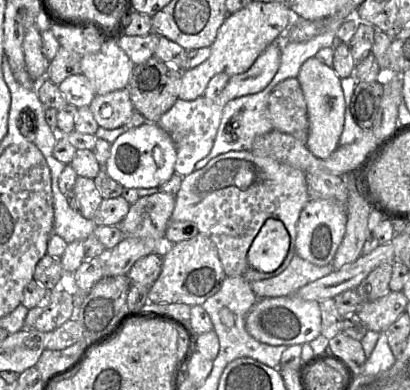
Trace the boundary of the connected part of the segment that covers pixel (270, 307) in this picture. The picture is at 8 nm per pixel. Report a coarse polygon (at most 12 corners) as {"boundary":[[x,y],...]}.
{"boundary":[[261,298],[246,330],[273,346],[321,335],[319,302]]}

